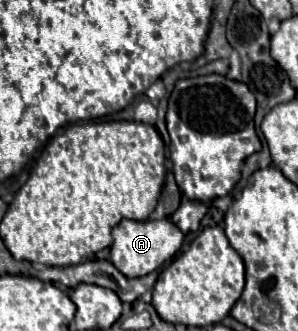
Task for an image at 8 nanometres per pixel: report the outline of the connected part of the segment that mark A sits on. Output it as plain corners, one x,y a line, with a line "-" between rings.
170,218
146,220
146,222
122,220
112,230
112,236
114,236
114,242
110,246
110,260
128,278
144,276
144,274
156,270
158,266
162,266
164,262
168,262
180,250
182,240
184,240
182,230

